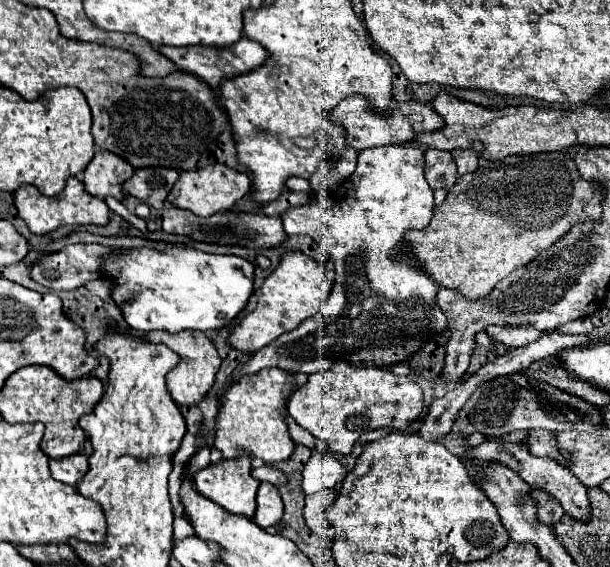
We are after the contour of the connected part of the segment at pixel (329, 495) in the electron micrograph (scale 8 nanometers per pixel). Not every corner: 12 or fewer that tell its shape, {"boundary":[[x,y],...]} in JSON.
{"boundary":[[333,488],[305,498],[303,514],[311,530],[329,532],[325,510]]}

